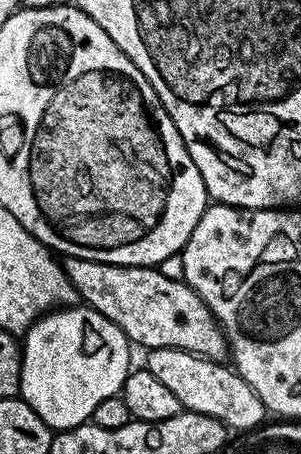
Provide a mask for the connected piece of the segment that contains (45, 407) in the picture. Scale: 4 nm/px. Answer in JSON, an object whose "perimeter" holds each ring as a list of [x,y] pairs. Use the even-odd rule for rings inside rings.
{"perimeter":[[[91,306],[57,308],[33,322],[23,335],[19,397],[53,432],[85,425],[102,400],[123,391],[133,365],[131,349],[122,328]]]}

